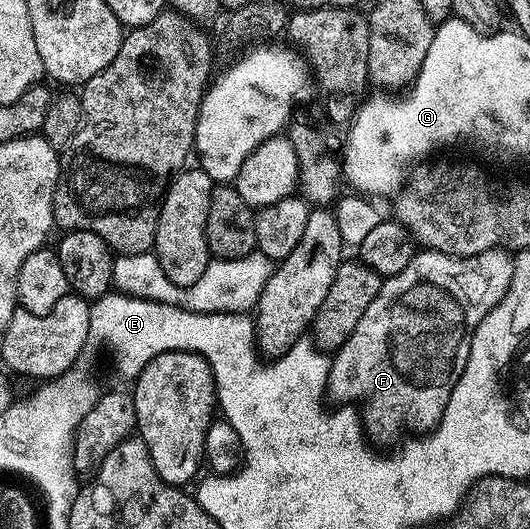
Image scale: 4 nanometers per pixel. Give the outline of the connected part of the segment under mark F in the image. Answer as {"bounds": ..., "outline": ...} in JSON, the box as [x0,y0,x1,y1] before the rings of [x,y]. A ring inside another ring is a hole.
{"bounds":[326,250,513,445],"outline":[[[420,250],[413,256],[411,262],[406,266],[406,270],[398,270],[398,274],[387,277],[381,283],[378,290],[378,298],[374,298],[374,302],[370,302],[370,306],[366,306],[366,314],[362,314],[362,318],[358,318],[358,326],[354,326],[354,334],[350,334],[350,338],[346,338],[344,345],[336,349],[331,357],[326,389],[327,395],[331,399],[333,396],[337,400],[335,402],[337,405],[357,406],[356,404],[360,404],[358,412],[362,417],[362,428],[366,433],[367,439],[373,445],[388,444],[391,440],[398,439],[403,434],[404,427],[407,424],[412,428],[431,430],[440,423],[446,406],[450,402],[450,394],[454,390],[458,378],[462,378],[462,374],[466,370],[466,362],[470,358],[472,335],[474,335],[477,326],[482,322],[482,318],[486,318],[486,314],[490,314],[490,310],[494,306],[498,306],[498,302],[504,297],[512,281],[512,262],[513,257],[504,250],[486,250],[482,254],[474,254],[473,256],[447,256],[441,252]]]}

